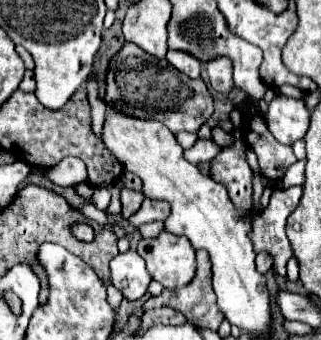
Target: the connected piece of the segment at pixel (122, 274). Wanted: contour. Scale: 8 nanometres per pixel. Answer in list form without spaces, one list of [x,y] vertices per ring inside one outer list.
[[[136,251],[120,253],[110,261],[110,279],[114,287],[120,289],[120,293],[130,301],[140,299],[152,281],[144,259]]]

